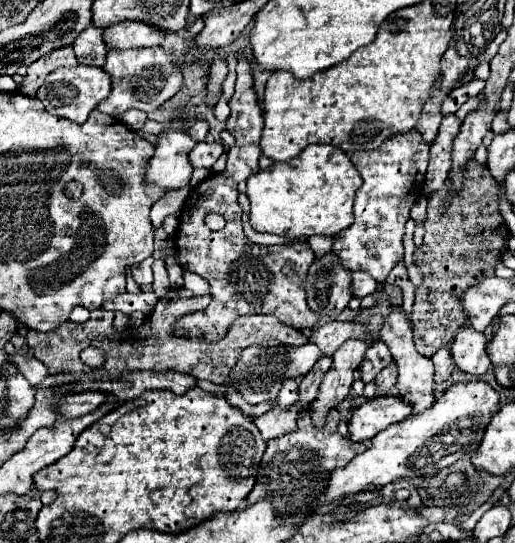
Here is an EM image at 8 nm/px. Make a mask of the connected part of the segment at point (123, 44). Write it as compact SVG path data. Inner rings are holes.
M115 23L103 31L103 43L107 49L131 49L131 47L155 47L161 45L165 33L145 23Z

